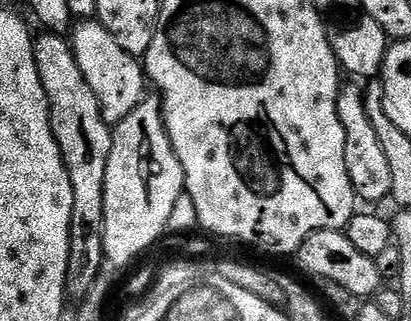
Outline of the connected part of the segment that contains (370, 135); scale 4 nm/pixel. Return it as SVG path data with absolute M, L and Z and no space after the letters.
M347 83L340 87L337 98L337 118L341 118L341 126L345 126L345 170L349 170L356 197L375 206L378 200L386 201L391 194L393 177L389 170L389 158L385 158L385 149L377 138L377 130L373 130L373 122L369 122L364 89L355 85L358 83Z

